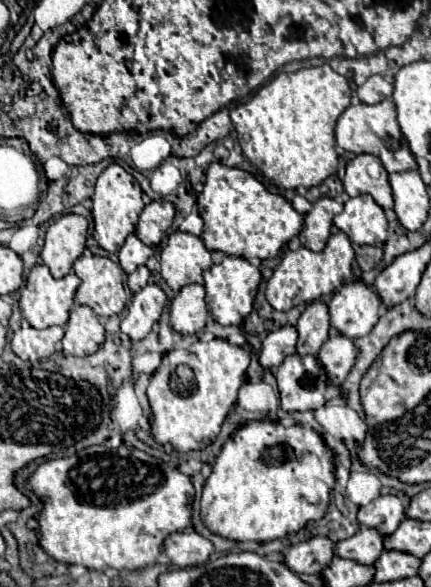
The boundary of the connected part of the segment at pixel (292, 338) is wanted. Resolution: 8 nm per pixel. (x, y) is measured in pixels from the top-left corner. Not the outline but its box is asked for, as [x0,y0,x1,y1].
[260,326,298,370]

